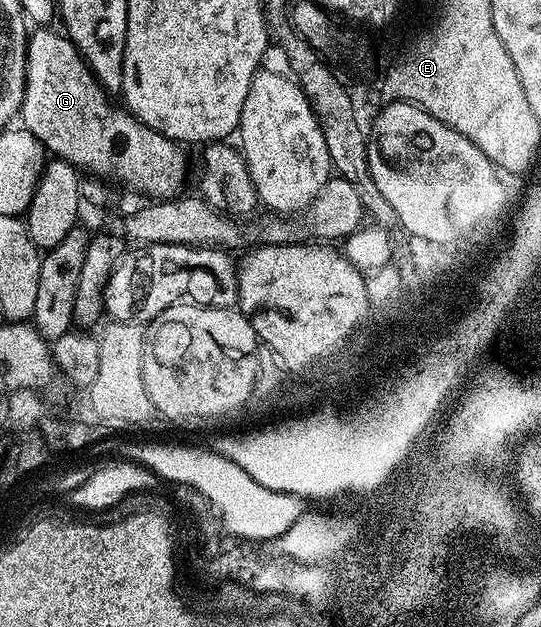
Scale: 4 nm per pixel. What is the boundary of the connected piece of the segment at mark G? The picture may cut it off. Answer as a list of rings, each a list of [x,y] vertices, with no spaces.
[[[51,26],[36,27],[27,38],[27,81],[23,84],[23,105],[18,114],[22,127],[37,137],[48,153],[68,160],[77,170],[88,168],[88,173],[108,181],[116,180],[135,192],[144,192],[147,198],[178,197],[187,180],[187,156],[183,153],[186,151],[176,141],[142,124],[122,107],[114,108],[107,101],[108,93],[100,88],[75,44],[62,31],[54,32],[53,29]]]

